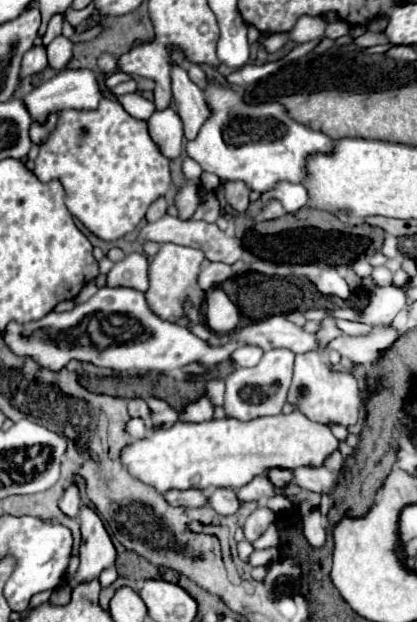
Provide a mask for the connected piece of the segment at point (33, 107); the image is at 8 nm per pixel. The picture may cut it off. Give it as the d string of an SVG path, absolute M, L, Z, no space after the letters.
M63 70L33 92L29 92L23 102L29 108L33 120L41 122L49 112L77 108L91 110L97 108L101 94L95 90L95 74L91 70Z

